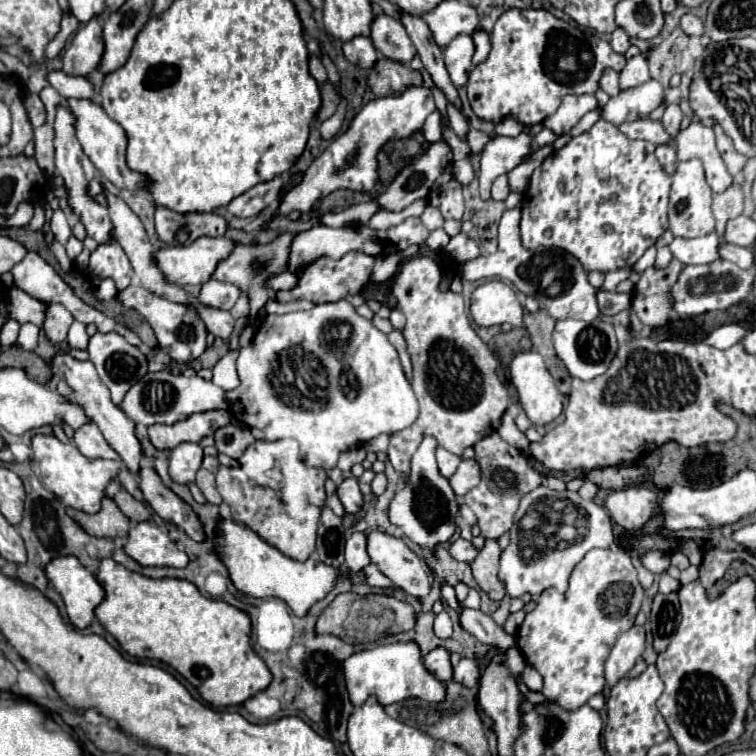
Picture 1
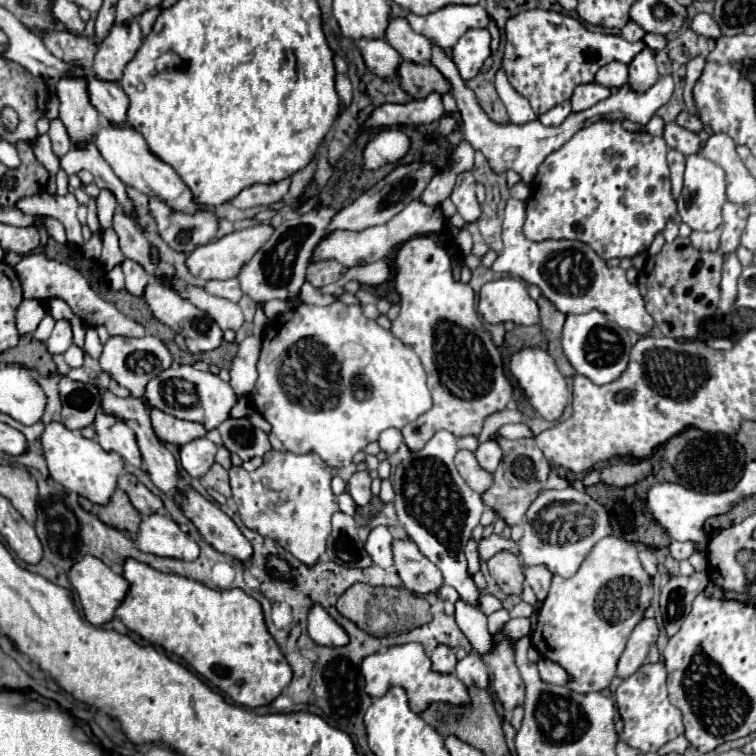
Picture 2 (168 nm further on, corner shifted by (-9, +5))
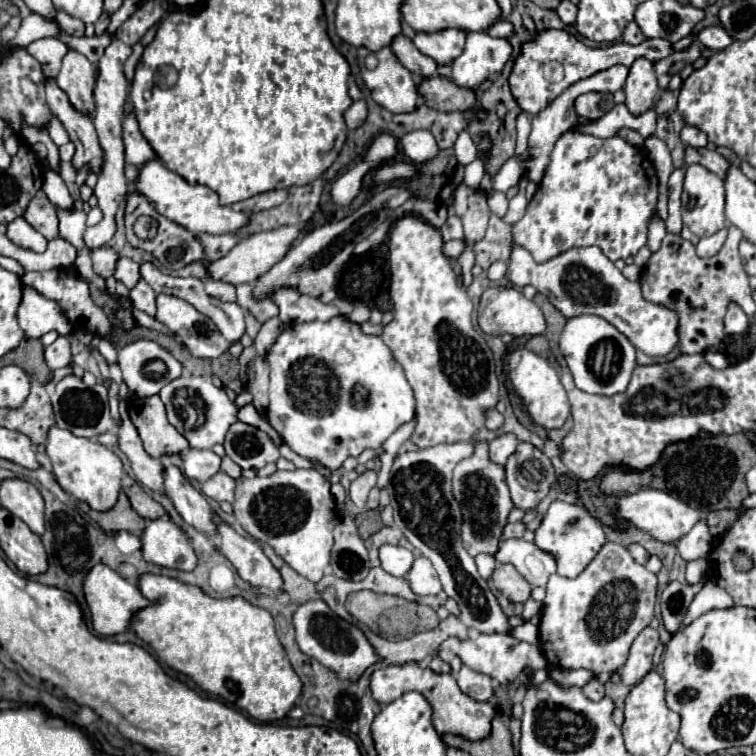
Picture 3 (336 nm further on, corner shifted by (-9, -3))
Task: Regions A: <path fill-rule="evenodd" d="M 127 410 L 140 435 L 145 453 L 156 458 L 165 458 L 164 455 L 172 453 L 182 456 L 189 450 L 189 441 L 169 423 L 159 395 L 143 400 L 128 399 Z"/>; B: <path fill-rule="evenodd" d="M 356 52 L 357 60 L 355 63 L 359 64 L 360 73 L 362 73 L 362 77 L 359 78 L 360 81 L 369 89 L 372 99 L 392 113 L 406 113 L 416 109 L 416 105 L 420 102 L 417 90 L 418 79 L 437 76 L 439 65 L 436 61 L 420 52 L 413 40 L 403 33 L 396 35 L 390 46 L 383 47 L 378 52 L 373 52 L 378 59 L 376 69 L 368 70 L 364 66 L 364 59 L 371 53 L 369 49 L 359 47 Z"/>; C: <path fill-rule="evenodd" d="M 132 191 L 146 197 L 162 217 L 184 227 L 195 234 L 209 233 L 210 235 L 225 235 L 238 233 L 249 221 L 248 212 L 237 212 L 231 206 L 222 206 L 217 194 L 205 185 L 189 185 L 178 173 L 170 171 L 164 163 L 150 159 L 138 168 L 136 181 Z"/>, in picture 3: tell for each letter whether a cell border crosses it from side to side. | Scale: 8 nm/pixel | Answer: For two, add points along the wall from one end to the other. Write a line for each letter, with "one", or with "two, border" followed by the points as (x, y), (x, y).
A: one
B: two, border (389, 46), (397, 60), (417, 79)
C: one

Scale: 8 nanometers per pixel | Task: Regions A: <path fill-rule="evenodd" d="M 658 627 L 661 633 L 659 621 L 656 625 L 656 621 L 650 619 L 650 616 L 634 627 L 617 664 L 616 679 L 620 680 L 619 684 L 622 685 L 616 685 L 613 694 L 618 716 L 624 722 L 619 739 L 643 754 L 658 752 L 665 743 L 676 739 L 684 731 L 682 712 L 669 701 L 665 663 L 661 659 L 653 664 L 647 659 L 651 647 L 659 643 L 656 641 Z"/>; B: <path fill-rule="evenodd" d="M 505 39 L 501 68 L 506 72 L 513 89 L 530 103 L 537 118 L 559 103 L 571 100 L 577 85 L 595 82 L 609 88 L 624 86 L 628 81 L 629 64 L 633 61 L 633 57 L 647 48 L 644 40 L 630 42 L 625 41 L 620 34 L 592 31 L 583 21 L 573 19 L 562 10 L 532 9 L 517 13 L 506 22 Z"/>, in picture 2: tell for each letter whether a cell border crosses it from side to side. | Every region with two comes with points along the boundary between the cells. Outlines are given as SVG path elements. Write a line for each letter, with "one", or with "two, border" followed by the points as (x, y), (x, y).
A: two, border (647, 661), (633, 672), (620, 681)
B: two, border (628, 65), (621, 61), (612, 60), (604, 64), (594, 74), (594, 81)

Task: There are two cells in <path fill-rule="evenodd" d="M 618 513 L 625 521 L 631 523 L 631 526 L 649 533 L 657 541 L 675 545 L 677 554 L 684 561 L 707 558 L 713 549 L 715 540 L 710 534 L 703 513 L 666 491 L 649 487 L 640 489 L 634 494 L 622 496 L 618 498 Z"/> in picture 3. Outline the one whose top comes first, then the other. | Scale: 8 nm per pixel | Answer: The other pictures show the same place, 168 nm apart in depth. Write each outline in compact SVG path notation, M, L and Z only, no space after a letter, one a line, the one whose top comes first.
M651 487L618 498L618 513L625 521L631 523L631 526L649 533L654 539L667 545L677 544L696 523L704 518L703 513L693 509L691 505L676 499L666 491Z
M704 517L675 546L677 554L684 561L689 562L709 557L714 543L715 540L710 534L707 520Z

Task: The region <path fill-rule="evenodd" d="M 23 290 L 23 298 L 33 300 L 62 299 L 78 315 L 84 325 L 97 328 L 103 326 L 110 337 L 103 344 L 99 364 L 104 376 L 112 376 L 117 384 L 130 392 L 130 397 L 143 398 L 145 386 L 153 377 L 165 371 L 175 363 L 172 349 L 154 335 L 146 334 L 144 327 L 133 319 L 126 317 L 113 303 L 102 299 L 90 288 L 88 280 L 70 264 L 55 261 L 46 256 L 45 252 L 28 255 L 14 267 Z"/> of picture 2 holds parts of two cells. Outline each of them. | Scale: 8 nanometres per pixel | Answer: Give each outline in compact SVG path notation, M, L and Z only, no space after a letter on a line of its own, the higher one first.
M43 252L24 257L14 269L20 280L23 298L45 301L52 298L62 299L70 306L72 312L84 321L84 325L94 328L103 326L110 336L140 338L146 335L146 331L140 323L136 323L133 319L126 317L113 303L107 302L97 295L90 288L88 280L78 270L73 269L70 264L55 261L55 259L47 257Z
M146 334L140 338L110 336L103 344L99 364L104 376L112 376L117 384L130 392L130 397L141 399L148 382L175 363L170 353L173 353L172 349L154 335Z

